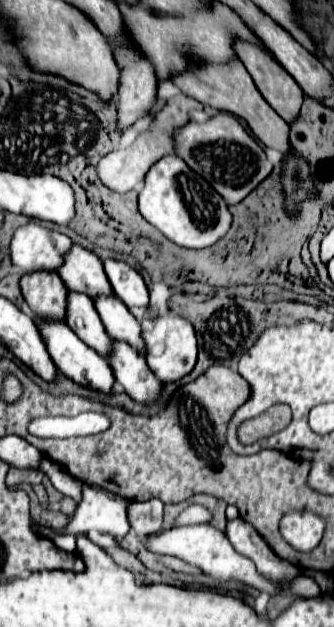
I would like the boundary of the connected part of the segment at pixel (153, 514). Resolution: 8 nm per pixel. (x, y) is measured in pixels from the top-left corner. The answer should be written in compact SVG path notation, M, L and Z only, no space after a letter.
M159 499L127 505L127 521L131 521L131 531L139 537L147 537L159 531L163 521L163 503Z

